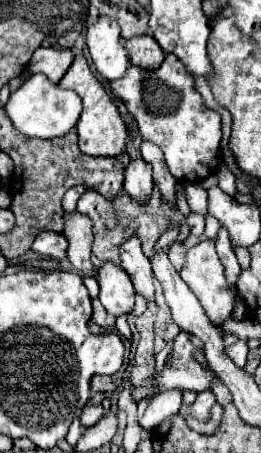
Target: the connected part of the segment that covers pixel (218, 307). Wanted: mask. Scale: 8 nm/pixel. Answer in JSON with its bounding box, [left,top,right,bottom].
[179,239,235,325]

